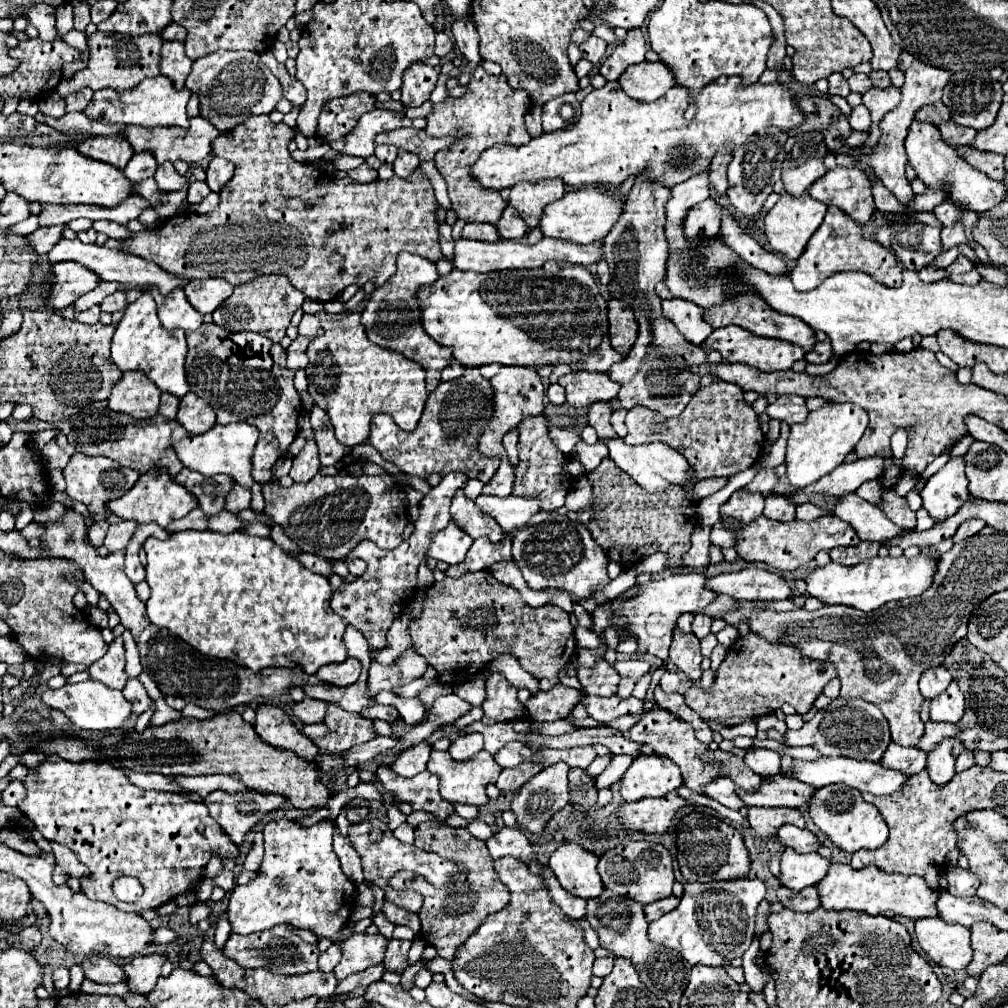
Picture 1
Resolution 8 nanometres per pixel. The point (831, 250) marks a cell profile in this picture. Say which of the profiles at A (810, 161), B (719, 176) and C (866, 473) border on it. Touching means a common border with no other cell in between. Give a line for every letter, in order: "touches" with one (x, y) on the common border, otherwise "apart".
A: apart
B: apart
C: apart

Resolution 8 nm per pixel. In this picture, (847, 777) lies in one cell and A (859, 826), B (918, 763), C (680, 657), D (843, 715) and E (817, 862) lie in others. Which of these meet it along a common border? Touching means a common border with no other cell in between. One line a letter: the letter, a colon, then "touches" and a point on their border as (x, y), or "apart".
A: touches (842, 783)
B: touches (894, 769)
C: apart
D: touches (851, 757)
E: apart

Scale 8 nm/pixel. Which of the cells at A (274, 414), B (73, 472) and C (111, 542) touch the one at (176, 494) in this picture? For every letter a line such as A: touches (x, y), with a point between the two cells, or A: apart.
A: apart
B: touches (122, 495)
C: touches (132, 520)

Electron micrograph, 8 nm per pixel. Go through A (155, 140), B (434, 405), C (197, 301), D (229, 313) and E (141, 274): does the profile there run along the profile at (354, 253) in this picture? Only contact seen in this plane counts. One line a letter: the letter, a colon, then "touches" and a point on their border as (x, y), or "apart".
A: touches (213, 142)
B: apart
C: touches (215, 277)
D: touches (276, 274)
E: touches (156, 264)

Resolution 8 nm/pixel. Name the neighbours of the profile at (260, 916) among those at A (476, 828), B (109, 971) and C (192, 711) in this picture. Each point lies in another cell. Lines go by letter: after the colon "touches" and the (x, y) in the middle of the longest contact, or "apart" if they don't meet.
A: apart
B: apart
C: apart

